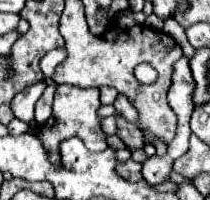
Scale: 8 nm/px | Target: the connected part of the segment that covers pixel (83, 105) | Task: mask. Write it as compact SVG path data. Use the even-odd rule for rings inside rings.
M58 86L54 94L54 104L52 104L52 120L54 124L48 124L46 128L40 128L40 140L46 146L50 154L58 154L58 144L66 138L80 136L92 152L100 152L108 148L106 144L106 134L102 130L102 118L98 116L100 108L100 98L98 98L98 88L76 88L76 86Z

